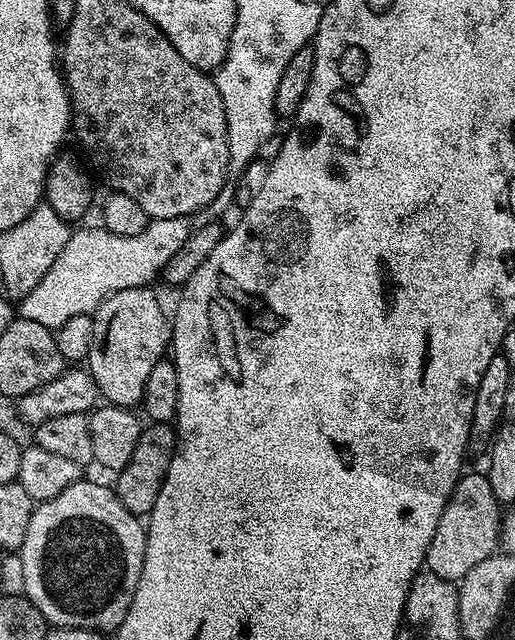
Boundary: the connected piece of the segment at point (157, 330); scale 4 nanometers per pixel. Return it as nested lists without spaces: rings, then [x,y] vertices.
[[[133,288],[119,290],[107,297],[97,311],[92,314],[93,333],[91,334],[91,350],[87,357],[87,371],[97,383],[97,391],[108,403],[117,404],[121,408],[136,409],[141,403],[147,377],[151,375],[151,366],[159,362],[170,351],[173,330],[167,308],[157,301],[153,288]]]

